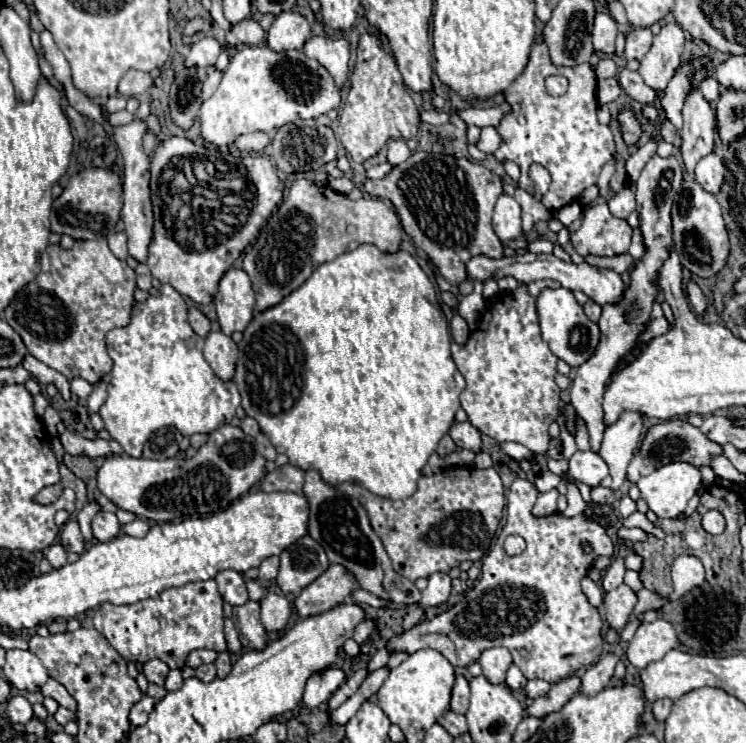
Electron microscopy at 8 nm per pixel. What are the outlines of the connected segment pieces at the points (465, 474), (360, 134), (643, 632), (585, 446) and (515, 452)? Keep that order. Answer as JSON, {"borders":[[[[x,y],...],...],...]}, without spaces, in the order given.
{"borders":[[[[472,466],[446,468],[434,476],[420,476],[416,494],[406,500],[380,498],[358,484],[342,484],[340,490],[364,506],[394,570],[412,582],[428,578],[434,572],[450,572],[464,560],[478,562],[492,544],[506,502],[498,472],[494,468],[478,470]]],[[[364,34],[360,38],[358,62],[350,76],[350,90],[342,106],[338,124],[344,130],[336,130],[336,138],[342,142],[352,160],[360,164],[378,154],[388,140],[408,140],[418,132],[420,114],[416,110],[412,96],[406,92],[394,56],[382,46],[382,40],[372,34]]],[[[654,620],[650,624],[640,624],[634,638],[628,642],[626,658],[634,668],[644,668],[654,660],[666,656],[666,652],[678,648],[680,642],[674,628],[666,620]]],[[[578,420],[578,424],[576,424],[576,434],[574,434],[574,436],[576,436],[576,446],[578,446],[578,450],[590,450],[588,432],[586,432],[582,420]]],[[[502,442],[502,444],[500,444],[500,448],[502,448],[502,452],[506,452],[508,456],[512,456],[512,458],[516,458],[516,460],[522,460],[524,456],[528,456],[528,450],[526,450],[524,446],[520,446],[520,444]]]]}

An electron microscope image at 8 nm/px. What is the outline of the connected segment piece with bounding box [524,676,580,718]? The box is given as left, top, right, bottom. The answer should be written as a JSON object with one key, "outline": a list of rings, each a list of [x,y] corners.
{"outline":[[[570,676],[558,684],[554,684],[550,688],[548,694],[532,700],[530,706],[526,706],[526,714],[528,716],[534,716],[534,718],[544,718],[552,712],[558,712],[562,710],[562,706],[574,696],[580,692],[580,678],[578,676]]]}

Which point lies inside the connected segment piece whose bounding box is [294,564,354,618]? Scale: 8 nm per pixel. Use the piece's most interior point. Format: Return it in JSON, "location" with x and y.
{"location":[335,586]}

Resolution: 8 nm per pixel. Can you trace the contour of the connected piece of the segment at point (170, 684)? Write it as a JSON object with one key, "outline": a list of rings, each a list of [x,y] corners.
{"outline":[[[170,670],[168,676],[166,676],[166,682],[164,682],[164,688],[168,692],[172,690],[178,690],[182,686],[182,676],[180,676],[180,670]]]}

